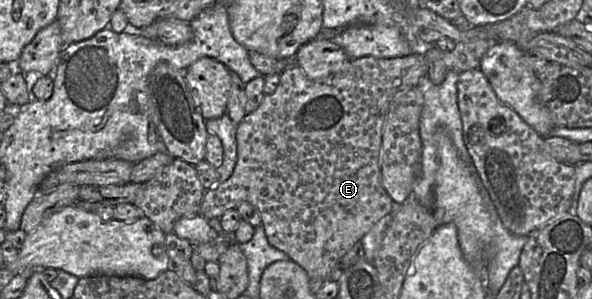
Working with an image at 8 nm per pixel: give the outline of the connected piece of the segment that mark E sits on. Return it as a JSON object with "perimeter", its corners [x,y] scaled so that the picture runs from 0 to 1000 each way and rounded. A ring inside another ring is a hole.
{"perimeter":[[[797,130],[770,144],[764,171],[747,171],[730,154],[716,184],[696,177],[689,187],[672,194],[635,194],[627,187],[595,197],[588,221],[576,237],[539,268],[522,264],[508,224],[498,217],[495,201],[488,221],[473,247],[473,278],[461,314],[448,318],[439,355],[426,378],[416,381],[410,401],[399,418],[400,445],[400,542],[389,595],[377,612],[367,612],[360,629],[350,635],[336,692],[336,716],[346,732],[373,729],[385,702],[399,699],[405,679],[421,676],[432,692],[443,732],[451,799],[466,833],[486,853],[488,866],[505,883],[529,930],[547,940],[557,933],[563,900],[574,866],[625,773],[625,766],[649,722],[660,716],[666,676],[645,619],[642,525],[645,488],[645,441],[649,408],[662,338],[681,304],[706,284],[709,264],[723,247],[723,217],[738,197],[747,197],[757,234],[774,244],[809,231],[813,201],[819,177],[843,137],[834,130]]]}

